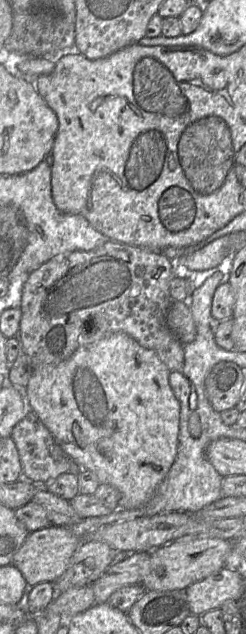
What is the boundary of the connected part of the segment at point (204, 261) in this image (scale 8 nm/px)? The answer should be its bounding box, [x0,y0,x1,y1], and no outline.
[180,234,230,271]

